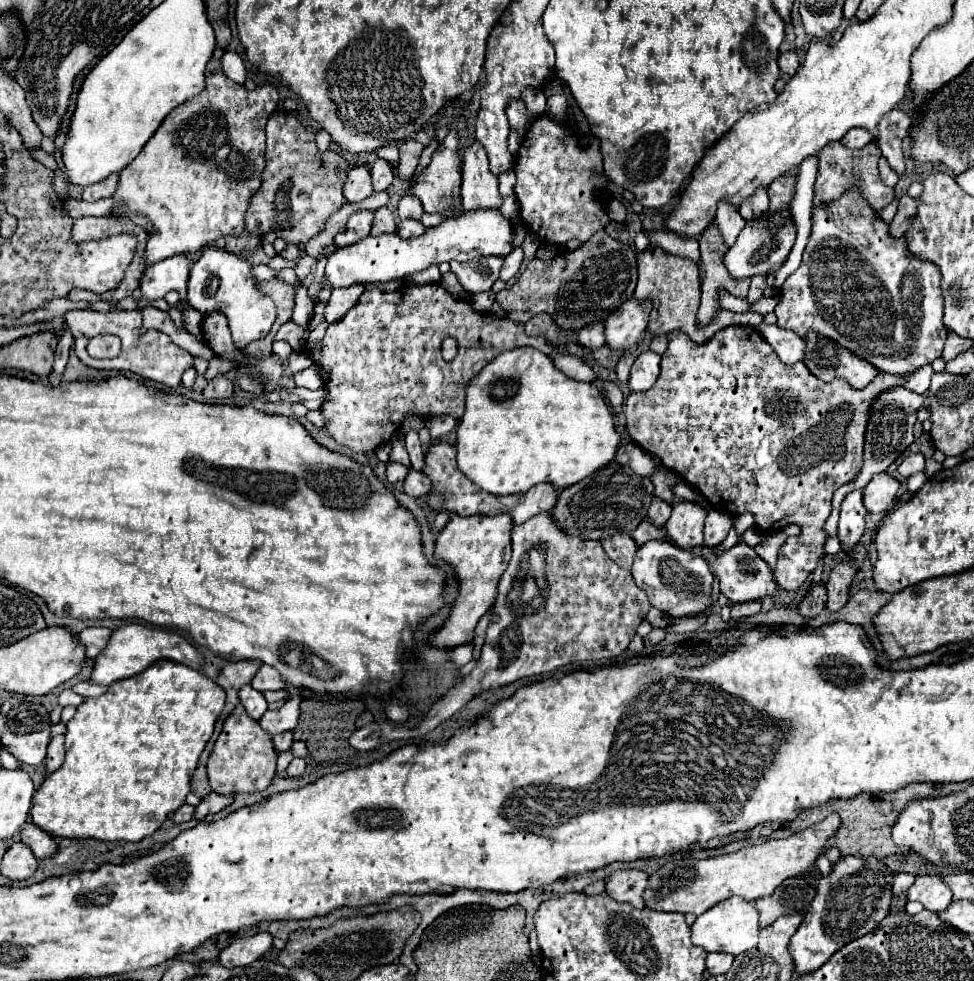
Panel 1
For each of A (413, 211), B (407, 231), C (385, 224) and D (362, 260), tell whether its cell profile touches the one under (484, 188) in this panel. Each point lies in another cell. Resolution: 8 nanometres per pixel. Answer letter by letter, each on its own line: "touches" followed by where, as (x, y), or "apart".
A: apart
B: apart
C: apart
D: touches (480, 209)

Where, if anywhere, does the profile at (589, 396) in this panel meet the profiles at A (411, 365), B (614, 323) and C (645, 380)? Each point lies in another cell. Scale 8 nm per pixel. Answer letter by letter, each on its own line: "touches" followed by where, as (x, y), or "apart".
A: touches (514, 349)
B: apart
C: apart

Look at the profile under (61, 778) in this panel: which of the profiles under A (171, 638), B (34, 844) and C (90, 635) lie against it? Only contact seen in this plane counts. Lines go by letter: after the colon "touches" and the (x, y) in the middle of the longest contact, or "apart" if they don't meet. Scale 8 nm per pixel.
A: touches (153, 664)
B: touches (42, 829)
C: apart

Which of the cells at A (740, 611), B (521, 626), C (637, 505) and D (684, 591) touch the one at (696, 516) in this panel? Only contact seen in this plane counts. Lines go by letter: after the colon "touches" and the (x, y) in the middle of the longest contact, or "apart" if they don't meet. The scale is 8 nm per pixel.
A: apart
B: apart
C: apart
D: touches (680, 547)

